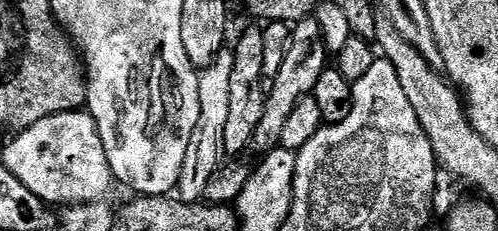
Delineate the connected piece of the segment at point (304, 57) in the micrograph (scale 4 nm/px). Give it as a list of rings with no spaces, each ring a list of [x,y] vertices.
[[[316,16],[304,17],[302,21],[292,22],[289,38],[285,44],[284,57],[279,71],[271,79],[265,96],[263,116],[259,119],[255,135],[250,144],[257,147],[261,153],[266,153],[276,148],[280,142],[283,124],[294,110],[294,105],[299,99],[310,96],[319,81],[319,75],[327,67],[328,50],[325,47],[324,33],[321,32],[321,23]]]

